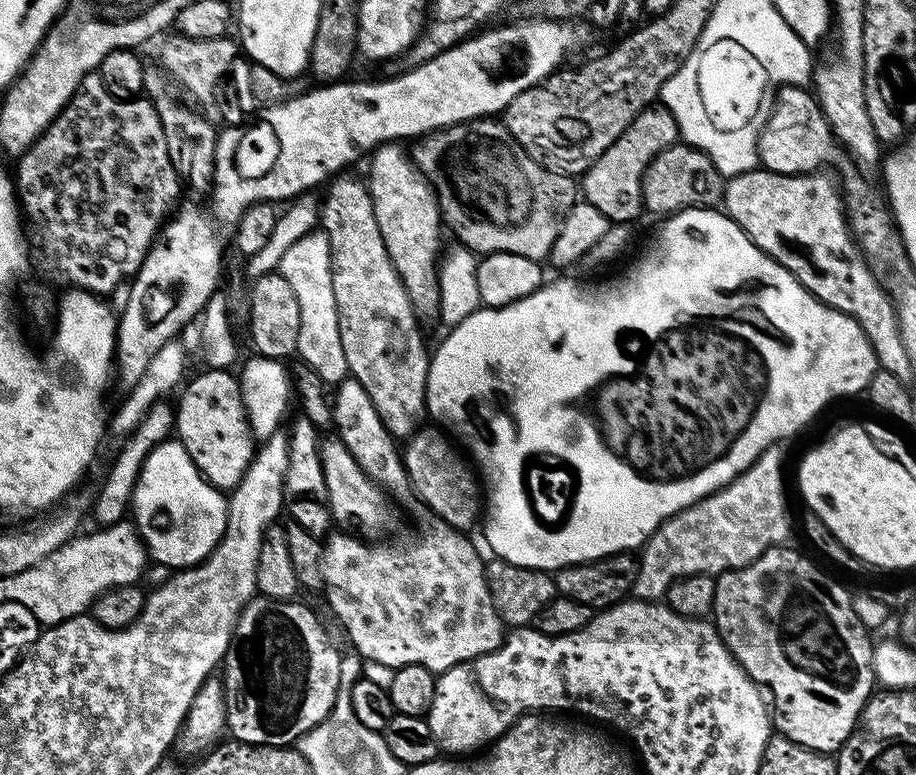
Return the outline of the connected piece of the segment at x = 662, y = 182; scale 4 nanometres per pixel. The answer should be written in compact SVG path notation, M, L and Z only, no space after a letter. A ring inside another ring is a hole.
M677 142L662 150L646 166L642 178L644 208L667 218L683 208L706 208L716 206L724 199L725 177L714 166L714 162L693 144Z

